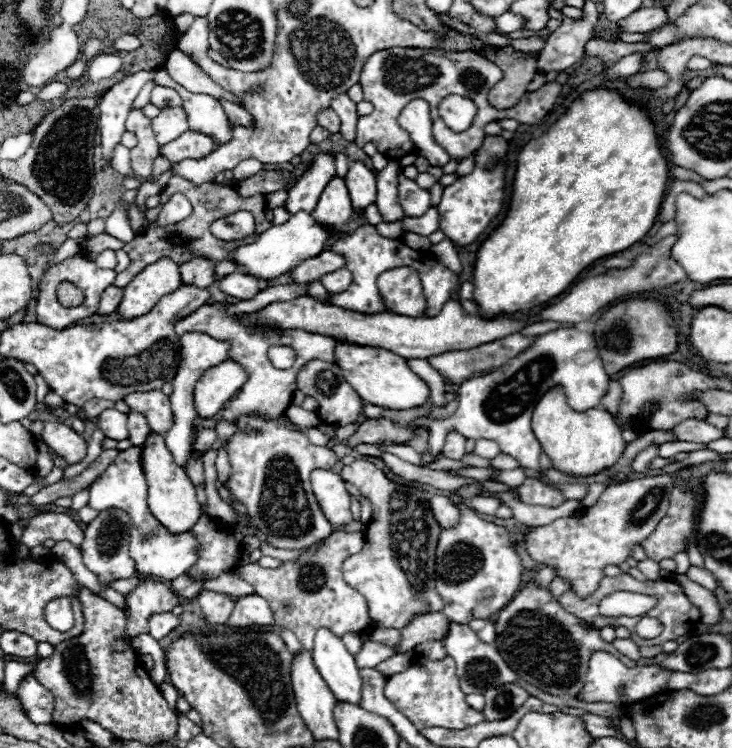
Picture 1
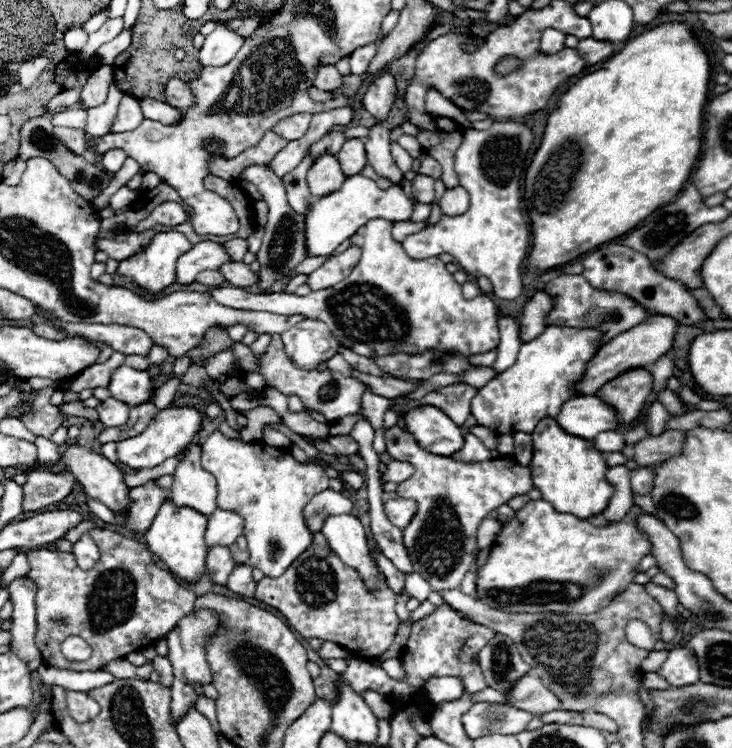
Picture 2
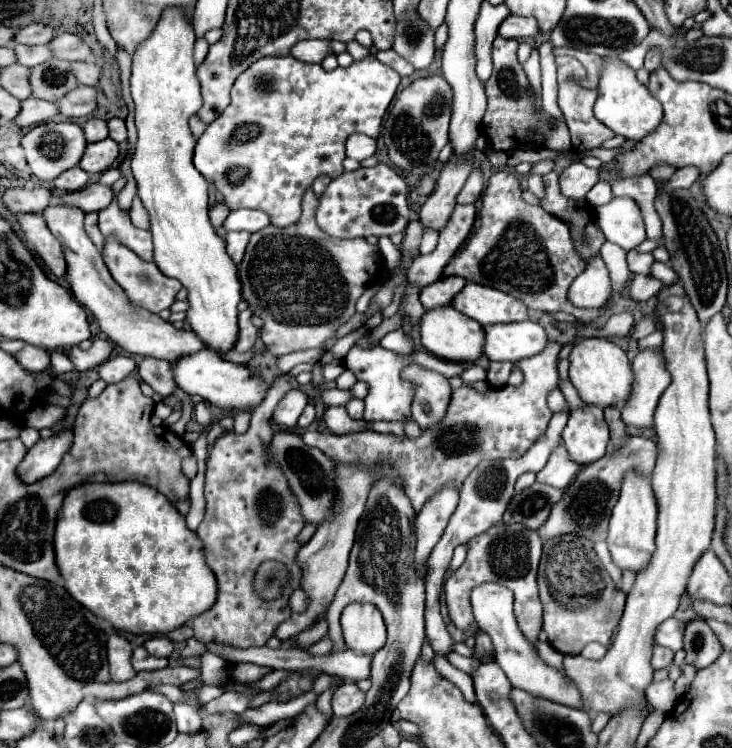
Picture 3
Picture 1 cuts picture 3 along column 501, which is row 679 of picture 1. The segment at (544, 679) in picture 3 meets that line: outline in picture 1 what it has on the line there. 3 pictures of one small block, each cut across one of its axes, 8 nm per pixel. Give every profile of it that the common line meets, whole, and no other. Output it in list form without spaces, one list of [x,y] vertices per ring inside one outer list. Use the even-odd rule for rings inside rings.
[[[594,652],[594,656],[590,658],[590,668],[582,686],[582,694],[574,698],[582,702],[628,702],[632,704],[632,702],[650,698],[658,692],[664,692],[670,674],[672,674],[670,670],[664,670],[660,666],[628,668],[616,656],[610,656],[608,652]]]

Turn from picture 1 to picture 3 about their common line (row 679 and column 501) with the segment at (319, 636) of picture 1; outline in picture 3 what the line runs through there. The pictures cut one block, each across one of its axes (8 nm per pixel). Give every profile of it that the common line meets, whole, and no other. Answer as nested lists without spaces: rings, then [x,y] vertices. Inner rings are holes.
[[[522,320],[508,324],[484,326],[484,354],[490,360],[518,362],[538,354],[546,346],[546,332],[538,322]]]

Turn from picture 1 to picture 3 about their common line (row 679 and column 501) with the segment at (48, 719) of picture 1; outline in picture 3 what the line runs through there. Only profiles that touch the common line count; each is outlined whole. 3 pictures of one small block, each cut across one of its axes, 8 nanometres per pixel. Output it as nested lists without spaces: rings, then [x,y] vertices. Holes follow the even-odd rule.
[[[508,16],[498,34],[504,36],[504,38],[532,38],[532,36],[538,36],[542,30],[538,26],[538,20],[536,18],[524,18],[524,16]]]

